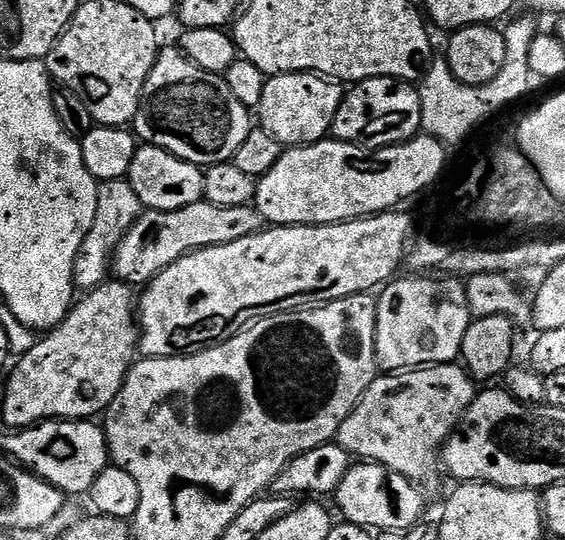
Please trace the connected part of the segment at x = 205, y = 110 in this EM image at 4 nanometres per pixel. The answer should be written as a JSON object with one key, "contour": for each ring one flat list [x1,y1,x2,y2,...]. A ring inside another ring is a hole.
{"contour":[[172,45,172,47,167,47,168,46,165,46,163,50,157,54,154,69,150,69,150,77,144,86,144,92,140,98,140,108,138,109,138,113,136,114,134,120,135,134,139,136,139,138,143,140,147,146,157,147,158,149,166,149,166,153,174,153,174,157,178,157,182,161,190,161,195,167,201,169,212,167,215,163,229,162,233,153,238,149,238,145,242,145,242,141,246,141,246,137,250,134,250,132,252,132,254,119,253,116,252,119,248,116,251,115,249,108,244,107,242,105,242,101,238,101,238,97,234,97,234,93,230,93,230,89,224,83,221,76,212,75,206,69,198,69,198,65,191,63,191,61,184,56,184,53,180,50,179,46]]}

